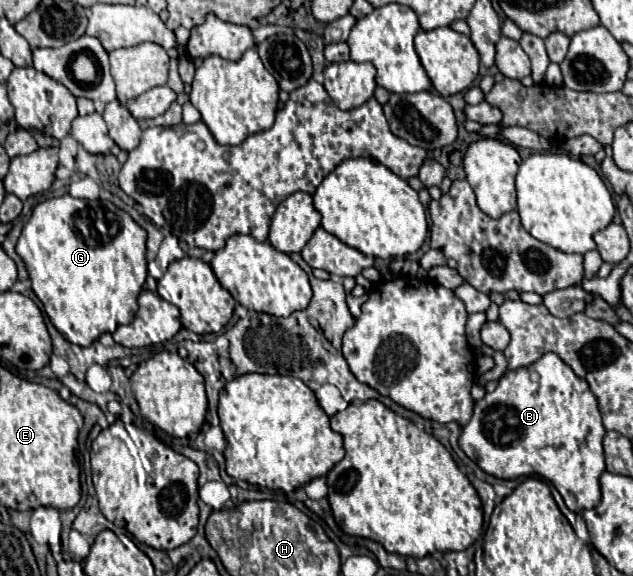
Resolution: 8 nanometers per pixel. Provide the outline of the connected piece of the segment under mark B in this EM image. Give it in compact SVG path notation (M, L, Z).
M546 353L536 363L508 371L492 393L486 393L474 405L472 419L464 425L460 435L460 449L486 473L500 479L516 477L542 477L550 481L562 495L566 507L574 513L594 509L600 503L600 475L604 465L604 425L598 411L598 401L582 377L576 377L568 365L556 353Z

